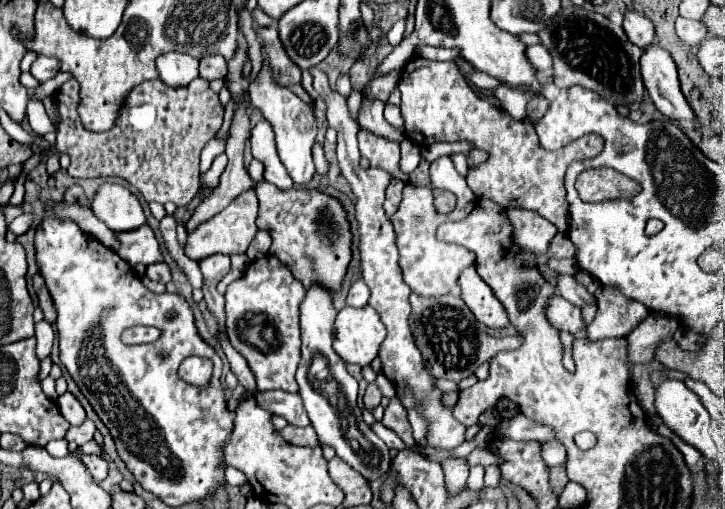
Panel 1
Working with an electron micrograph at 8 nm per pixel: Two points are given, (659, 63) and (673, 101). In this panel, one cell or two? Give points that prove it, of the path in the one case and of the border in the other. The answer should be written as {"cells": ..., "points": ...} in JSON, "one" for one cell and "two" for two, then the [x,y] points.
{"cells":"one","points":[[671,78]]}

